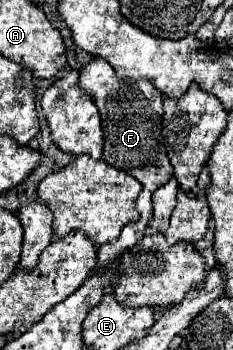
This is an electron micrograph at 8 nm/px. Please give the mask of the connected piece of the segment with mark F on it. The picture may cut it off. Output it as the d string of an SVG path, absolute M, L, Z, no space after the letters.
M96 57L80 71L80 83L78 83L96 103L100 117L102 117L102 129L104 129L104 155L102 159L118 167L132 177L136 177L142 183L142 193L136 199L136 209L140 213L140 221L130 223L122 229L118 241L100 245L98 249L98 261L94 265L94 273L100 273L102 269L108 269L124 249L136 245L140 237L144 237L148 229L148 221L152 219L152 193L168 183L168 179L174 177L174 167L170 165L170 159L166 155L166 147L162 141L162 93L146 79L118 79L114 69L108 65L108 61Z

